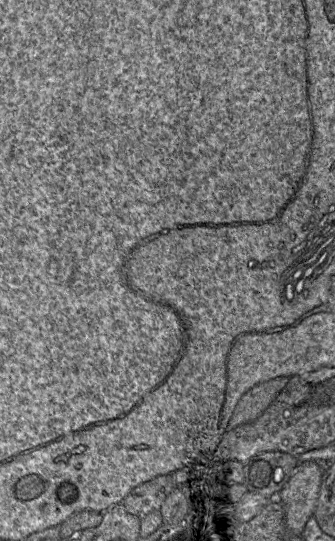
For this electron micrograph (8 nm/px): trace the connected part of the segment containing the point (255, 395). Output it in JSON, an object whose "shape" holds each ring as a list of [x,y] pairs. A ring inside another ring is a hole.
{"shape":[[[277,377],[247,391],[237,403],[227,430],[256,420],[271,405],[289,382],[290,377]]]}

